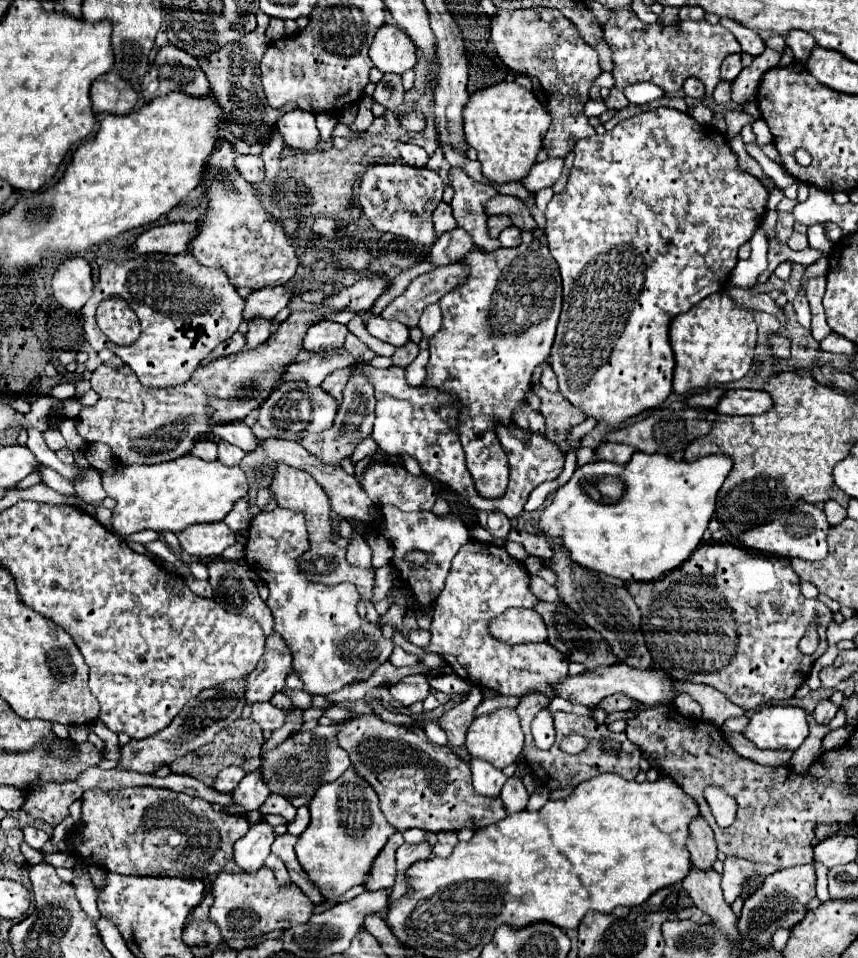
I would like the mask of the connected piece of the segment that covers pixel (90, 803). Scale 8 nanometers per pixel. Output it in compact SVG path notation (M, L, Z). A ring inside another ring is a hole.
M90 788L82 796L82 826L72 830L74 858L86 864L102 864L108 872L124 876L178 876L204 880L220 874L232 858L234 842L248 832L250 824L244 816L228 816L216 812L206 800L188 794L176 794L162 788L120 788L100 790Z

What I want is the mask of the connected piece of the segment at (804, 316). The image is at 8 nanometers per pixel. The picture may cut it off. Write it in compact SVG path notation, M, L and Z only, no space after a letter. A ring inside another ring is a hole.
M802 284L802 288L800 288L800 292L798 292L798 296L794 298L794 310L796 310L796 316L798 316L798 322L804 326L804 328L810 328L810 306L808 306L808 300L806 300L806 296L804 296L804 284Z

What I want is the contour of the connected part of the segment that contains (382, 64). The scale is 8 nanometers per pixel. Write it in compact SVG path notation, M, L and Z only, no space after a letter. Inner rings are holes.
M384 24L370 46L370 58L380 72L404 74L416 66L416 48L412 40L396 26Z

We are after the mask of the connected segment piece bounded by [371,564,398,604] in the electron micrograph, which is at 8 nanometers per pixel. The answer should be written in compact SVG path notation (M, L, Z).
M388 564L388 566L380 568L380 570L375 570L375 572L374 596L371 600L374 604L388 594L388 590L392 588L392 584L398 578L398 572L396 572L396 568L392 568L392 564Z

